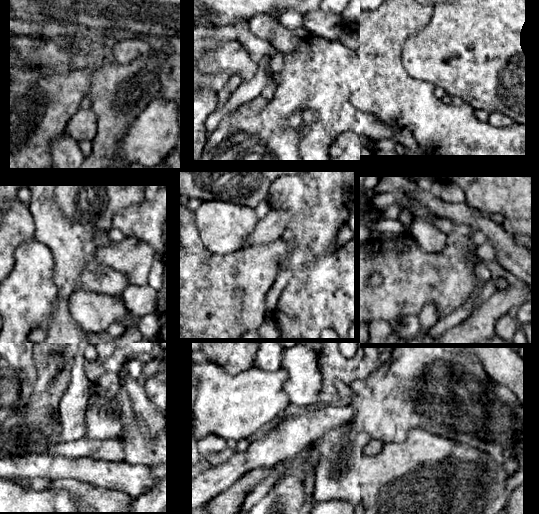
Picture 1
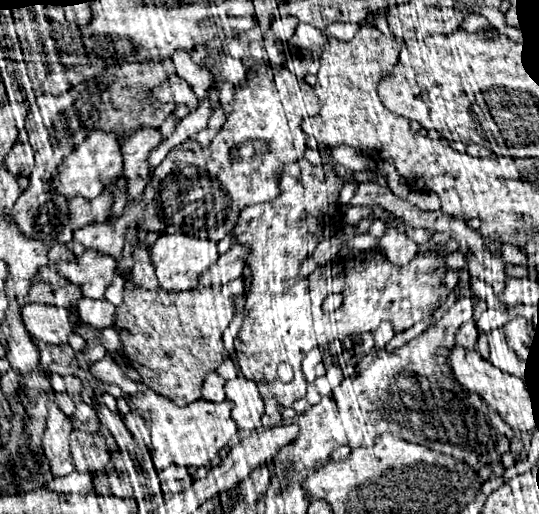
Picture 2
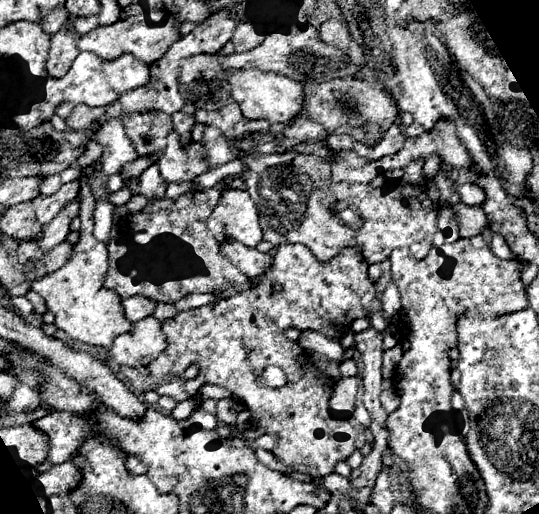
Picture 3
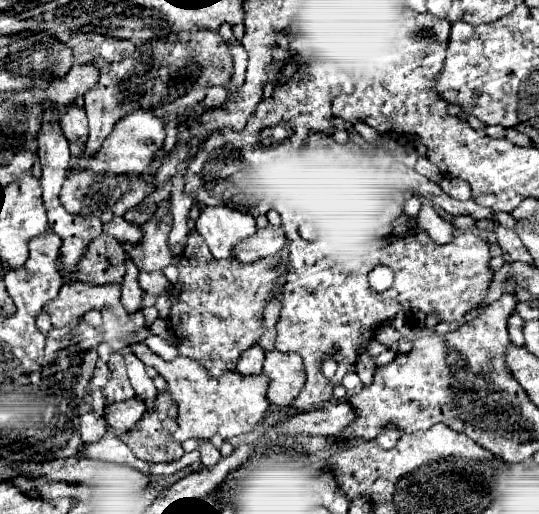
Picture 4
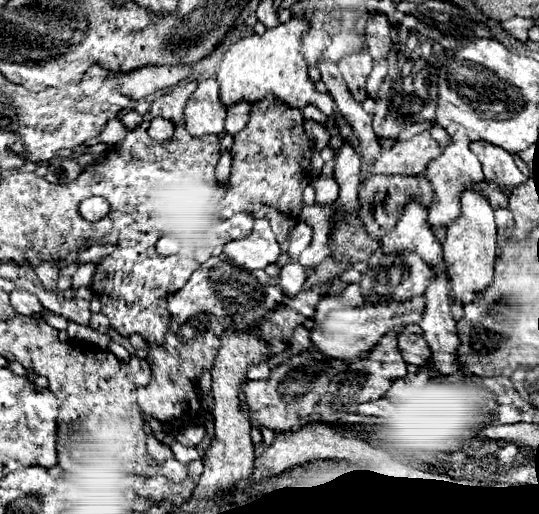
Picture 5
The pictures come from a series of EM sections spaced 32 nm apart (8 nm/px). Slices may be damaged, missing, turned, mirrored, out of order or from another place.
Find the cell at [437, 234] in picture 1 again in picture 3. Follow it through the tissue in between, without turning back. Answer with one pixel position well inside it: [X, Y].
[342, 403]

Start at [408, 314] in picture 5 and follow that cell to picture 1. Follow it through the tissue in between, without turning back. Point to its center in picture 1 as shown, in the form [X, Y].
[154, 136]

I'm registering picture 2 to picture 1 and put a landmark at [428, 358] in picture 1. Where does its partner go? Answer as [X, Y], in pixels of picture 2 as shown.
[393, 370]

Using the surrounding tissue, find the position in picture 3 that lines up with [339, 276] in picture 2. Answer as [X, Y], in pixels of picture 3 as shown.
[298, 366]

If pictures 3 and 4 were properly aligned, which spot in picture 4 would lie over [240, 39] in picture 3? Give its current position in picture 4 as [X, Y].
[74, 135]

